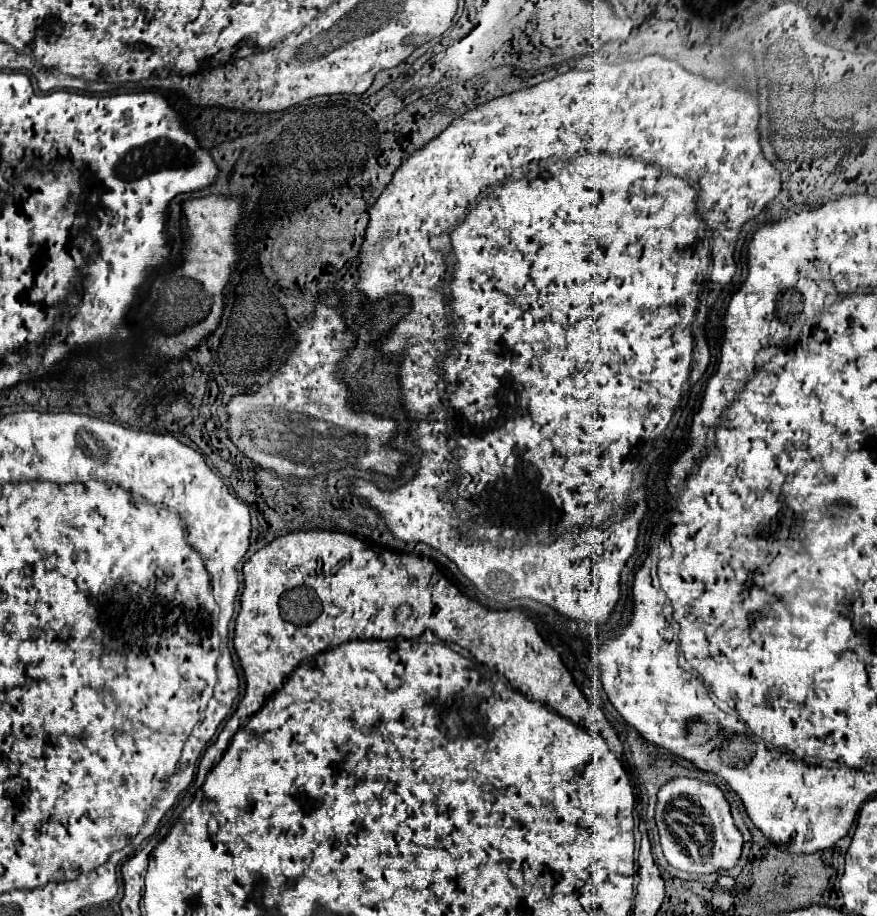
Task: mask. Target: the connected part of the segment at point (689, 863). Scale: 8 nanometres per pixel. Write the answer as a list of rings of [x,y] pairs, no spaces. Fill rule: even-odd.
[[[678,777],[668,781],[658,791],[656,825],[666,861],[680,871],[694,875],[710,875],[728,871],[736,865],[742,853],[742,833],[734,825],[730,805],[724,793],[698,779]]]

